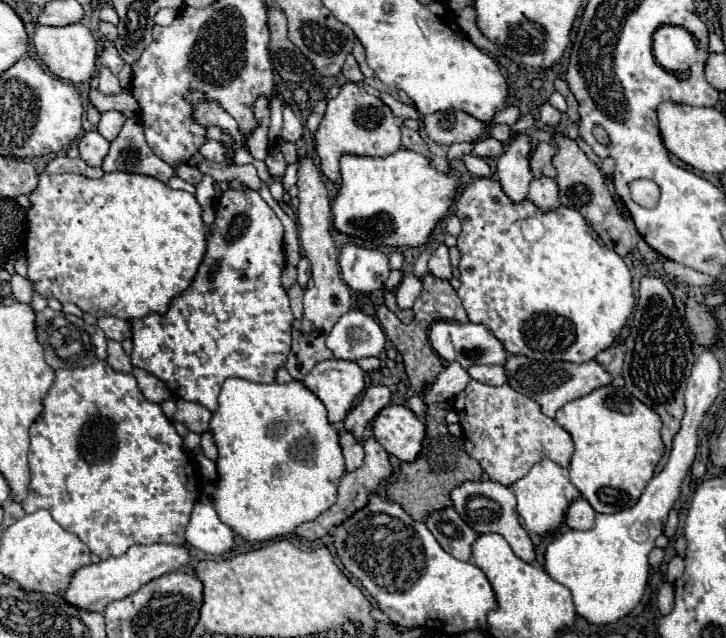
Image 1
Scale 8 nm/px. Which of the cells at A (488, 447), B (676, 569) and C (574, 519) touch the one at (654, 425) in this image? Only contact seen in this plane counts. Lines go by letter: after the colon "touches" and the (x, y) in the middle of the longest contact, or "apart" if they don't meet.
A: touches (571, 439)
B: apart
C: touches (589, 503)

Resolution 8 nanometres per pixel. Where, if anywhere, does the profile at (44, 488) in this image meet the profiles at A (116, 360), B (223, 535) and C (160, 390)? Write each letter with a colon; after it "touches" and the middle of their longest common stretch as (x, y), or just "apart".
A: touches (116, 369)
B: touches (189, 519)
C: touches (142, 391)

